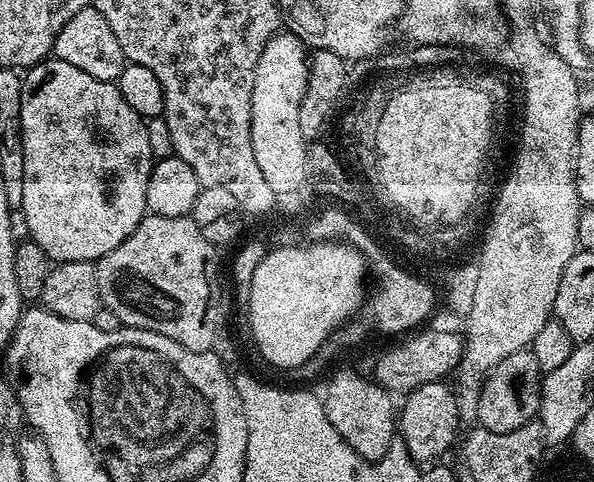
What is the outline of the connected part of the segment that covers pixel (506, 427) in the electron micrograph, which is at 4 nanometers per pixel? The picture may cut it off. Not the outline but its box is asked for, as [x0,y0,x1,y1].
[478,349,542,433]

